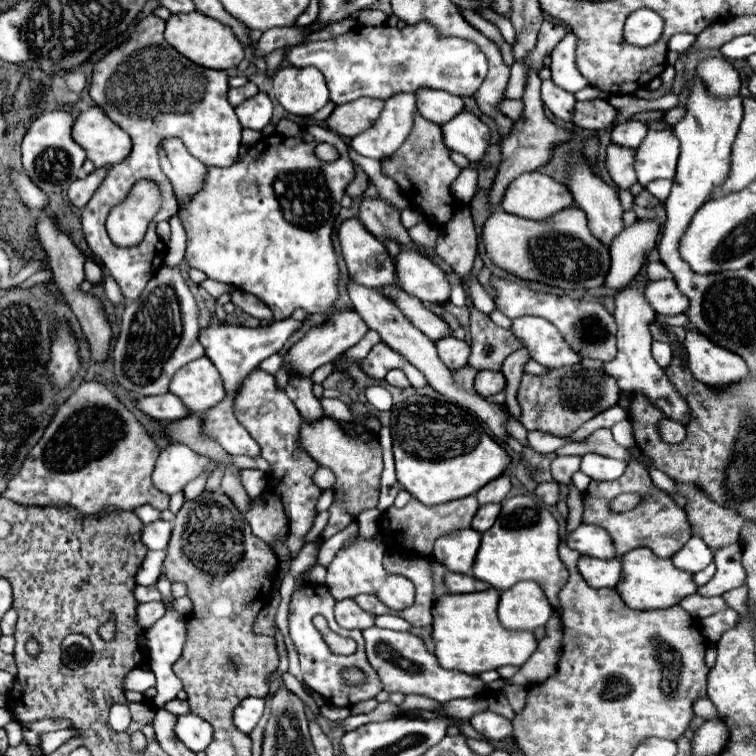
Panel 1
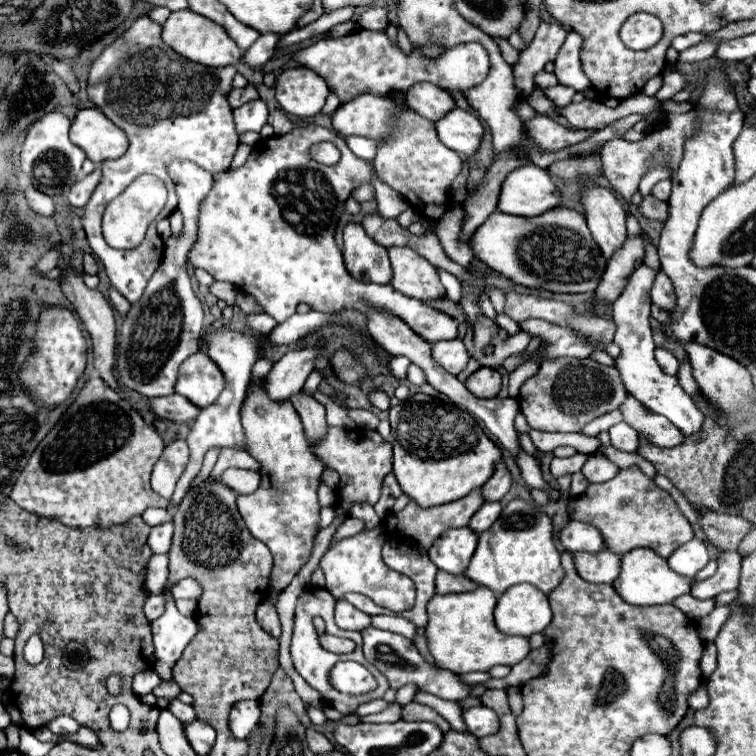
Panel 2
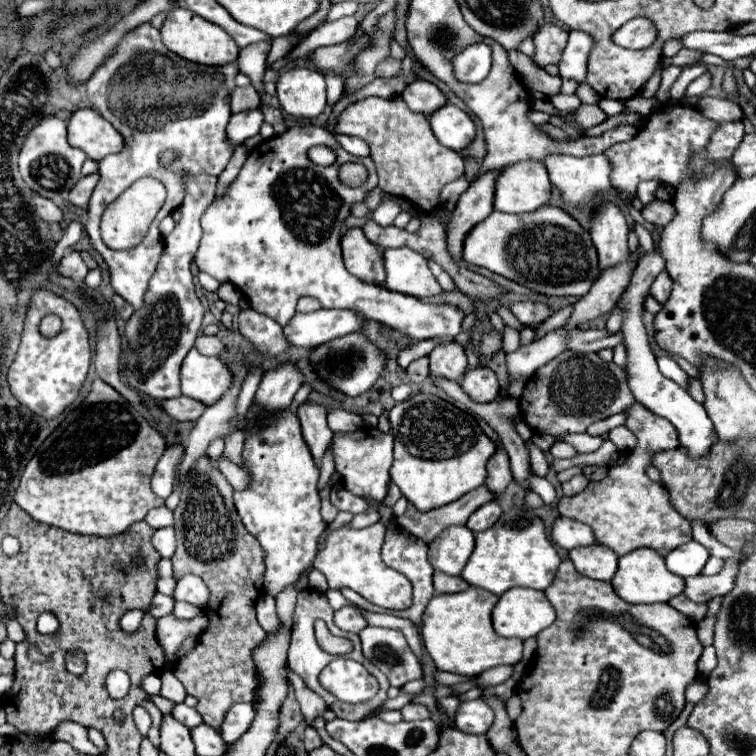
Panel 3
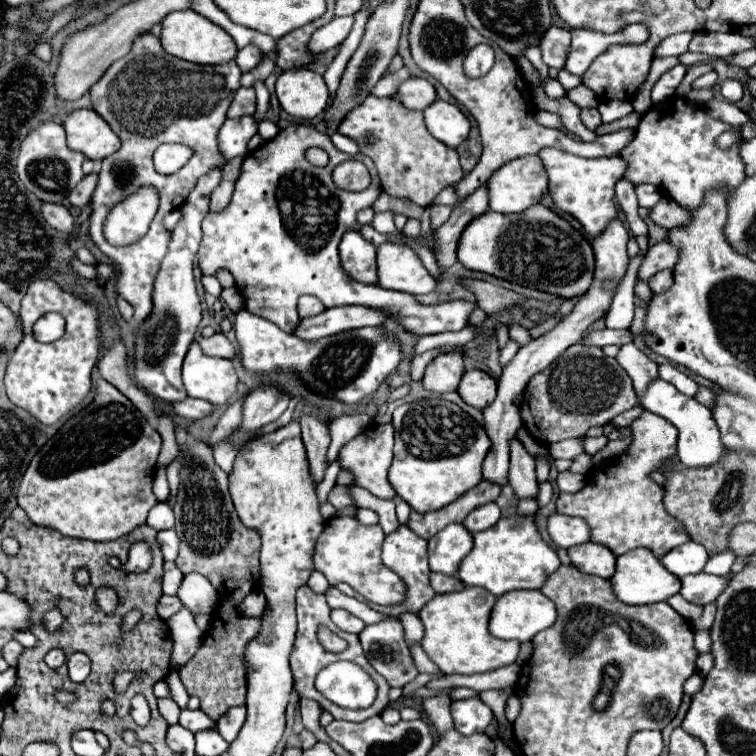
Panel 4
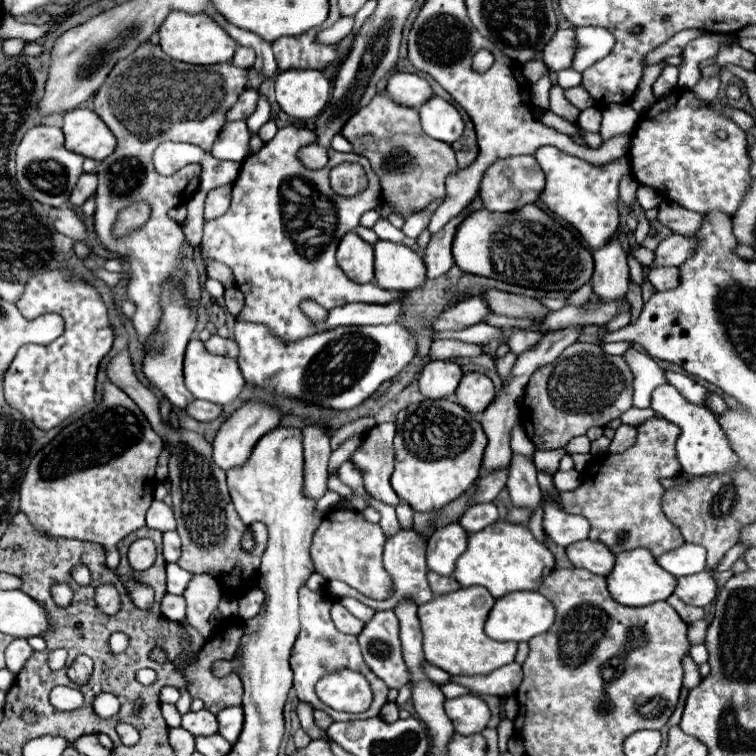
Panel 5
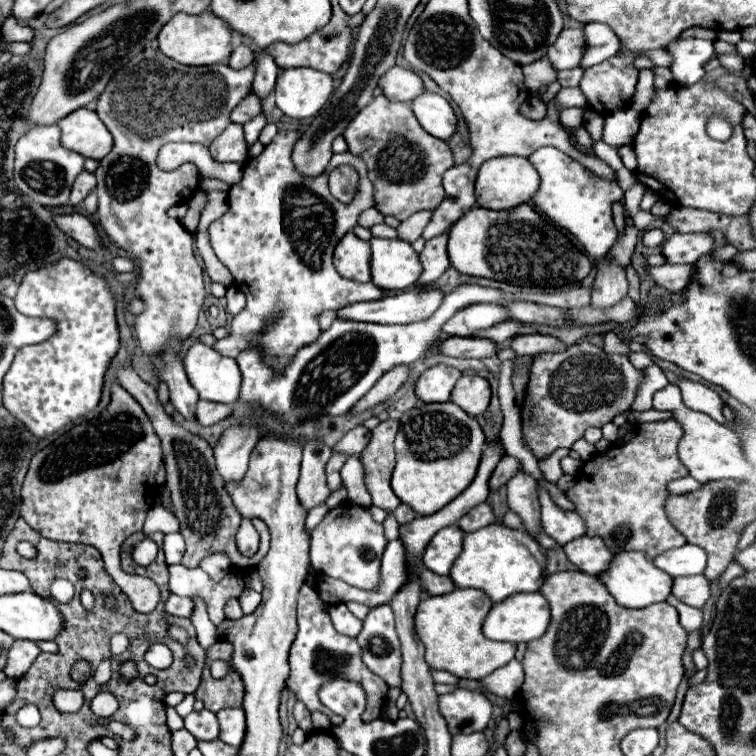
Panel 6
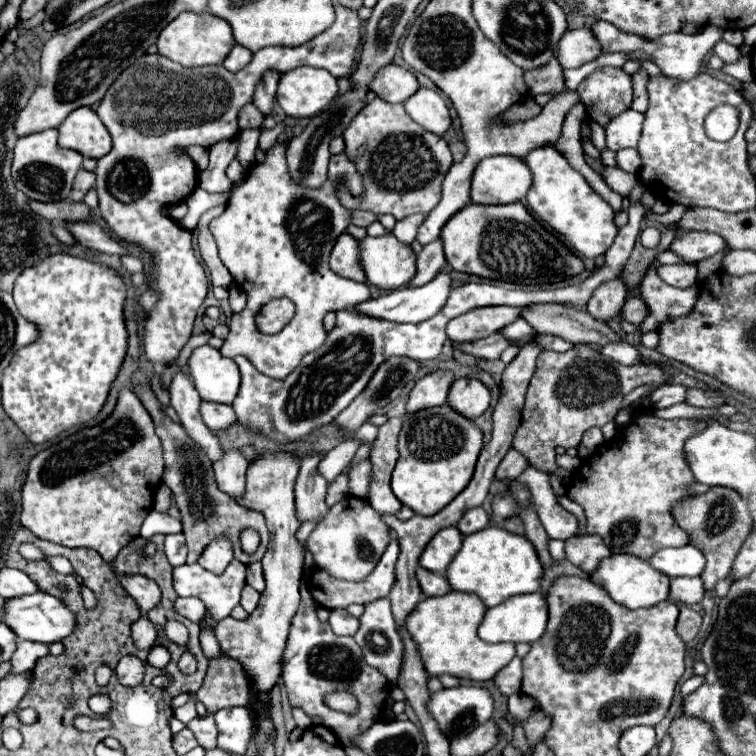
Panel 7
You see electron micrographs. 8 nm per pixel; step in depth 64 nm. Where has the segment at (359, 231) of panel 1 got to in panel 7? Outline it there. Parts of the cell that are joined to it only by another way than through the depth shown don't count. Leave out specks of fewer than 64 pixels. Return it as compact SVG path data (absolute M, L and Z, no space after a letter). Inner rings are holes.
M342 234L330 252L330 270L342 278L364 282L364 272L360 272L356 256L358 256L358 240Z

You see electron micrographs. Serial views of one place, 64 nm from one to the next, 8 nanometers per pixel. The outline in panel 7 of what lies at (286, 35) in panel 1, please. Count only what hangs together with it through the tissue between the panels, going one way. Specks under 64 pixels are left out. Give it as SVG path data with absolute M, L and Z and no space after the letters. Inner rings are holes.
M234 46L232 52L228 54L228 58L224 60L224 68L228 68L230 72L238 72L240 68L244 68L248 62L252 60L252 52L248 52L246 48L242 46ZM242 130L240 132L236 160L242 164L244 174L254 164L254 154L256 154L256 148L258 148L258 136L260 136L258 130Z

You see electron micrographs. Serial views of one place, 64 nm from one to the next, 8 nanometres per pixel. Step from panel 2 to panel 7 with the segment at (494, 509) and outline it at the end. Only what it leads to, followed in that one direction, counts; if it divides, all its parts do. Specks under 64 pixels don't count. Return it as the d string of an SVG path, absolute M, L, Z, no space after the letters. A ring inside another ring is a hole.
M472 508L472 510L468 510L468 512L460 518L460 522L456 524L456 528L458 528L464 536L474 534L474 532L480 532L480 530L484 530L486 526L490 526L490 516L488 516L488 512L486 512L484 508Z

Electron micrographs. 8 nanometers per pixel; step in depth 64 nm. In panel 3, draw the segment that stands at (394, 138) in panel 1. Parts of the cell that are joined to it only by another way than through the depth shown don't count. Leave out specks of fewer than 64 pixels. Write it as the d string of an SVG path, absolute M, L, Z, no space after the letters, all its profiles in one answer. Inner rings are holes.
M334 134L334 138L338 140L338 144L340 144L346 152L350 152L350 154L354 154L354 156L368 156L368 154L370 154L370 152L368 152L368 146L366 146L360 138L342 136L342 134Z

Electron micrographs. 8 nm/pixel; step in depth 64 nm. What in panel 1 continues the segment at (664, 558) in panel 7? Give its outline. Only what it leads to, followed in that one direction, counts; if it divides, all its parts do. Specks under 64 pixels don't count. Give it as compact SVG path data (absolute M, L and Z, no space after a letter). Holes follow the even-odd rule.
M692 536L684 544L684 548L680 548L672 556L674 566L684 572L690 572L690 574L704 570L712 560L714 560L714 552L704 544L704 540L700 540L700 536Z

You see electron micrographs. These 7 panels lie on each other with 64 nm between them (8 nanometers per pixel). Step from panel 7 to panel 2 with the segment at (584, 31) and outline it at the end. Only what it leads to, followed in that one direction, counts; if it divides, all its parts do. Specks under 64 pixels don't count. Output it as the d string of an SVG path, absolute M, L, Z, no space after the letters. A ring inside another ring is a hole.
M542 22L532 44L528 50L522 52L520 62L514 66L514 78L516 78L516 90L522 98L528 96L528 92L534 88L532 76L540 70L544 70L546 62L554 62L558 56L560 46L566 40L566 30L558 24Z

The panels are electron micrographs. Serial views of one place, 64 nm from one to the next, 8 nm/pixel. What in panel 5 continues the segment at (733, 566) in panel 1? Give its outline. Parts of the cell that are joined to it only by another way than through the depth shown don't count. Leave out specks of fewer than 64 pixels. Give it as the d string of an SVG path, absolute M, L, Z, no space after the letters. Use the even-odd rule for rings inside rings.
M708 572L682 576L674 594L690 606L706 606L716 598L716 580Z

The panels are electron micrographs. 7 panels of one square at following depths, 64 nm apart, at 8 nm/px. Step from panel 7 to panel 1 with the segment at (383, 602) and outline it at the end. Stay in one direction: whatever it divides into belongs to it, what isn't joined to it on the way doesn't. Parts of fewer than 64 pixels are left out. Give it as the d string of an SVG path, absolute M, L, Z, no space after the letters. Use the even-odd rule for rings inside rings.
M366 628L362 630L366 640L366 656L372 668L380 674L384 688L388 692L404 692L404 694L422 694L434 698L438 702L450 702L456 698L470 698L484 692L484 682L476 676L468 676L464 672L446 670L438 664L436 656L430 654L422 640L410 632L394 632L384 628Z

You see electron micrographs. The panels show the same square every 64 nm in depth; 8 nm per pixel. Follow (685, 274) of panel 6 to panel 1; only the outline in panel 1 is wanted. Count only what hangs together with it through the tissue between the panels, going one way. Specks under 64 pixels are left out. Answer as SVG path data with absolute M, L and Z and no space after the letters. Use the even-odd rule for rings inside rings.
M656 280L650 282L646 288L646 300L658 314L682 314L684 308L688 308L688 300L680 296L680 290L672 280Z

